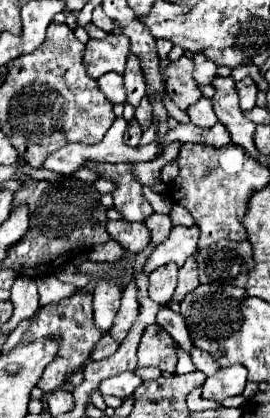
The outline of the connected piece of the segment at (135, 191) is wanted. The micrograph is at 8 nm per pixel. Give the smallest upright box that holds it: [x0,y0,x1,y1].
[87,163,153,221]

